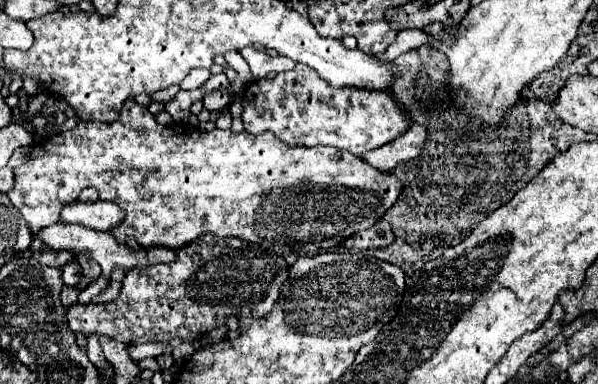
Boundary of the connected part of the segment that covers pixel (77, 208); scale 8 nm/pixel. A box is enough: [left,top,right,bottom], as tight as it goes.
[59,201,123,231]

